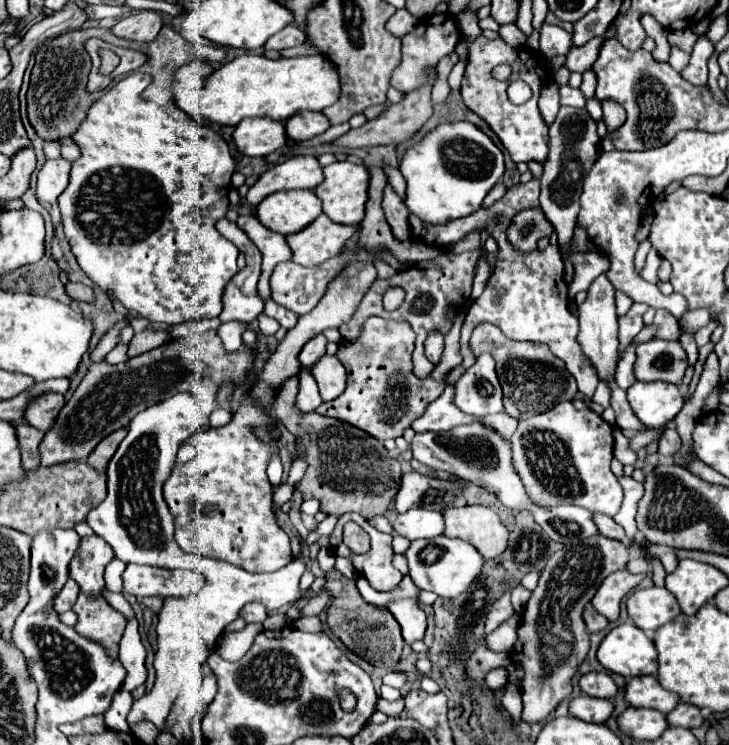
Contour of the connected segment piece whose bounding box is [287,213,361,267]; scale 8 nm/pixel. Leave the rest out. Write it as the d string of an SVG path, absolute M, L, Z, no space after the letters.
M321 213L309 227L305 227L305 231L287 237L293 247L293 261L305 267L321 265L323 261L339 255L359 229L359 225L333 223Z

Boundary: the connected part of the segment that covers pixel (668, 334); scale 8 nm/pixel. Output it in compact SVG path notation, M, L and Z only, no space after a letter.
M659 309L655 313L653 325L657 327L655 337L659 337L659 339L673 339L673 341L677 341L681 337L681 327L679 327L677 319L670 313L667 313L667 311L663 311L663 309Z

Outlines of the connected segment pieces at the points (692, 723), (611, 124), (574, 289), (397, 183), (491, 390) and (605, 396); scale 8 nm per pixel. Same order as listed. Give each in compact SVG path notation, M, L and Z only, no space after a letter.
M679 703L669 715L667 715L667 721L671 725L679 725L679 727L687 727L687 729L693 729L693 727L699 727L703 725L703 715L697 707L689 705L689 703Z
M605 99L605 103L603 103L603 119L605 119L605 123L607 123L607 129L613 131L613 129L617 129L621 123L625 123L625 109L623 109L617 101Z
M573 253L569 259L575 265L575 277L569 283L569 299L573 299L575 293L587 291L591 281L597 275L607 271L607 257L605 255L595 255L595 253L587 253L587 255Z
M385 169L387 171L387 181L389 181L389 185L397 191L397 195L401 197L401 199L405 199L405 179L403 179L403 175L399 173L399 171L395 171L395 169Z
M489 353L479 355L477 363L455 383L455 403L461 411L477 417L503 411L503 391Z
M601 381L599 387L597 387L597 391L595 391L593 401L599 403L601 407L609 407L609 397L611 397L611 391L609 391L609 387L605 387L605 383Z

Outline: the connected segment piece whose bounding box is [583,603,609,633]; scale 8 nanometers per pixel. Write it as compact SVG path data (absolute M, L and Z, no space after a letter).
M591 603L583 611L583 619L585 619L585 627L587 627L589 633L597 633L597 631L601 631L601 629L605 629L609 625L607 619L603 615L599 615Z

